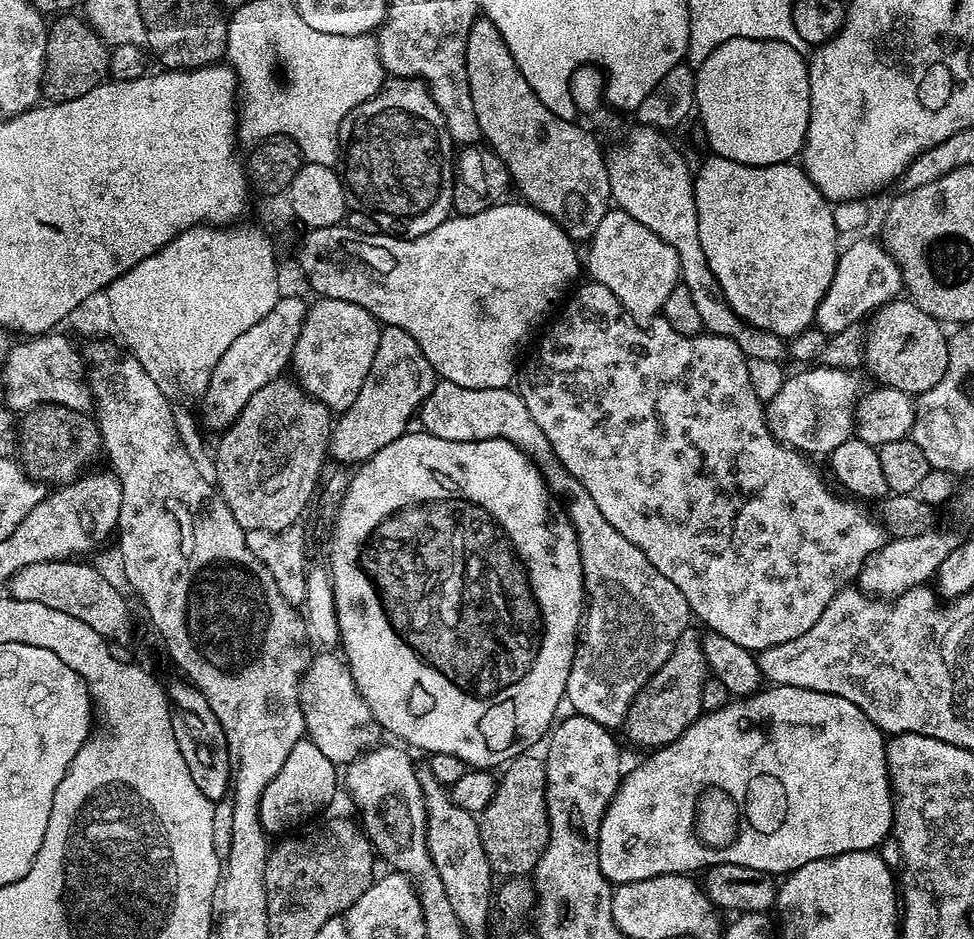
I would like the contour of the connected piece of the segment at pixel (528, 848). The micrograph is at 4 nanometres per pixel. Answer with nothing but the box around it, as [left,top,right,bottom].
[479,754,550,878]

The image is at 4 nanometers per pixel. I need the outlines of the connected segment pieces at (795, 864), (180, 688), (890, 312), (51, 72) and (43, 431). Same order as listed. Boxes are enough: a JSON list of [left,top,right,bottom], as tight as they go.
[[598,684,892,886],[167,682,230,802],[864,298,949,394],[43,14,109,102],[18,404,101,486]]

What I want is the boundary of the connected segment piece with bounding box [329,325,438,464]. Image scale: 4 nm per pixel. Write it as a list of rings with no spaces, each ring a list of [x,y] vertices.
[[[385,325],[380,332],[378,351],[370,371],[352,406],[342,412],[331,427],[329,455],[340,462],[361,464],[383,446],[404,435],[408,422],[415,417],[433,392],[438,377],[418,342],[401,327]]]

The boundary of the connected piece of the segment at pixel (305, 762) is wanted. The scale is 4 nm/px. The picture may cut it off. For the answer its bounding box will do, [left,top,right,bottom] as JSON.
[260,740,338,834]

